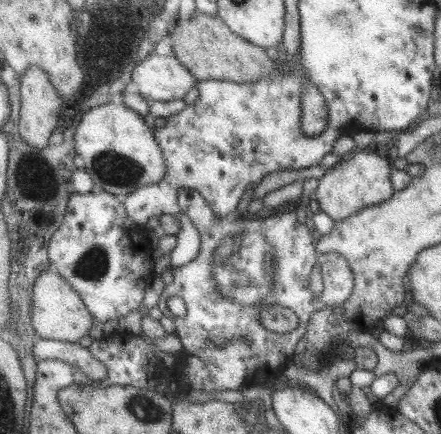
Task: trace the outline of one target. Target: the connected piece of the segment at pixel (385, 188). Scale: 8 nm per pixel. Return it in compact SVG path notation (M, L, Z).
M356 148L342 161L325 171L319 179L317 188L312 192L320 211L333 221L342 221L349 215L368 205L382 203L393 194L390 182L391 163L384 157L367 153Z

